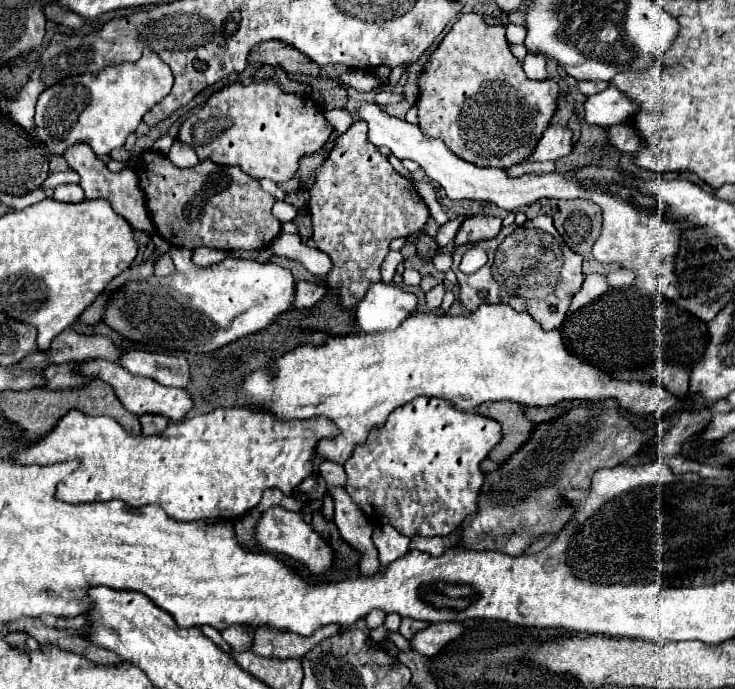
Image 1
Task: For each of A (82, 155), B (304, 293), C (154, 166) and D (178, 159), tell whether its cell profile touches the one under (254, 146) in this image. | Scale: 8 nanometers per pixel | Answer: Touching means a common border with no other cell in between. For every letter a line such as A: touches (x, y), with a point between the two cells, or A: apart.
A: apart
B: apart
C: touches (230, 165)
D: touches (189, 147)

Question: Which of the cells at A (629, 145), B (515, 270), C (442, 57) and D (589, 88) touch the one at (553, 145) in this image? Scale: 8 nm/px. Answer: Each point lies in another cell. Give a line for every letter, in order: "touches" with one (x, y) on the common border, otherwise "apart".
A: apart
B: apart
C: touches (536, 143)
D: apart

